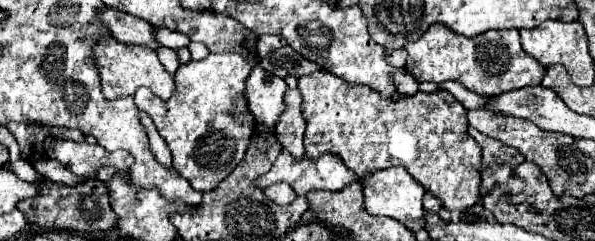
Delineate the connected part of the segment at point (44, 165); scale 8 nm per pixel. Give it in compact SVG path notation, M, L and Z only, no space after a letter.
M50 158L36 160L36 162L32 162L32 166L34 166L34 170L36 170L40 176L44 176L44 178L48 178L48 180L52 180L52 182L58 182L58 184L66 184L66 186L74 186L74 184L86 180L86 178L94 178L94 176L96 176L96 174L74 176L74 174L72 174L68 168L64 168L58 160L50 160Z

